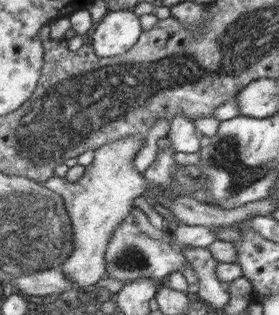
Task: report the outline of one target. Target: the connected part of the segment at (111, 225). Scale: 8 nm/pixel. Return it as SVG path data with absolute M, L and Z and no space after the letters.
M129 135L129 138L97 147L79 181L63 182L56 176L42 181L44 187L58 192L65 199L66 211L73 221L75 250L59 269L73 281L75 287L92 285L104 275L104 252L112 232L129 217L132 201L150 186L145 176L134 169L134 156L139 146L142 147L141 135Z

